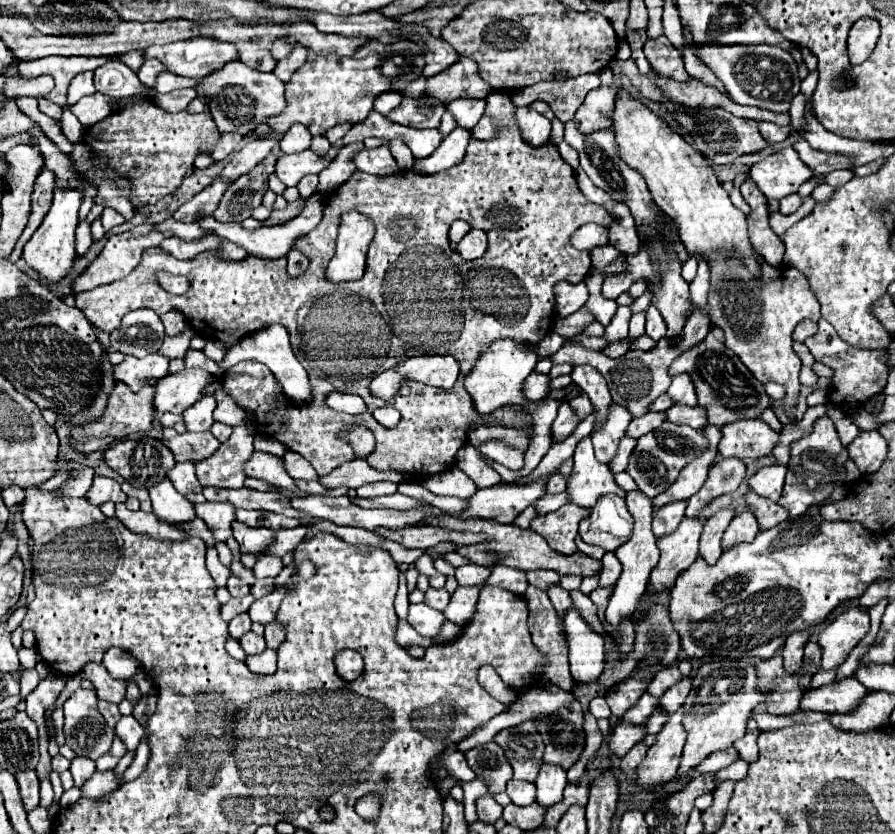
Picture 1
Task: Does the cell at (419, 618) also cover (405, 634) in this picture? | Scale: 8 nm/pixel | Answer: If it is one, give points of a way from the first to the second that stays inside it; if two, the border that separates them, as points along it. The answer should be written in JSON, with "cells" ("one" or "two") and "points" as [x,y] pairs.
{"cells":"two","points":[[407,620],[410,623],[410,626],[412,626],[412,628],[414,628],[414,630],[418,634],[420,634],[421,637],[434,640]]}

